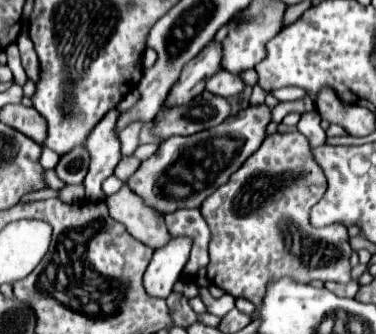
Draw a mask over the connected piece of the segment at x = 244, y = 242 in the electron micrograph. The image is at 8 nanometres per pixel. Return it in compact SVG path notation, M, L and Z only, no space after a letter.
M300 132L272 134L266 136L262 146L242 164L238 172L230 176L230 182L220 186L206 202L202 204L202 216L206 218L212 230L210 242L210 264L208 264L208 280L214 282L224 292L234 298L244 296L258 306L262 302L262 294L266 294L266 282L270 278L292 276L300 282L340 282L346 284L352 280L350 272L350 256L352 246L348 238L348 228L340 222L330 224L326 228L308 226L308 210L314 206L314 198L322 198L328 188L326 176L318 166L308 140Z

